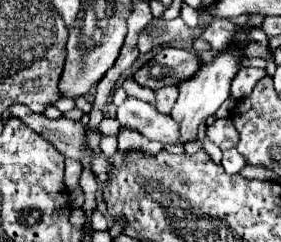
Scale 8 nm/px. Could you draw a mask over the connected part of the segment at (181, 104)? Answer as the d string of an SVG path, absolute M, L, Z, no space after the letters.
M247 16L247 22L245 26L237 26L235 28L235 40L225 48L221 50L221 54L217 54L211 62L205 62L189 80L181 82L179 84L179 98L171 110L171 118L177 120L181 124L181 140L193 140L197 138L197 126L201 122L207 120L207 116L215 114L217 108L229 98L229 88L231 88L231 80L235 78L235 74L239 72L241 68L241 60L245 58L243 50L247 48L249 44L249 30L253 28L261 28L263 24L263 18L265 16Z

